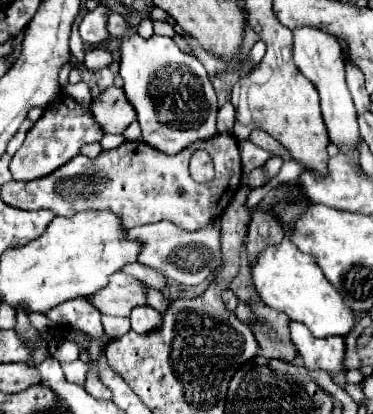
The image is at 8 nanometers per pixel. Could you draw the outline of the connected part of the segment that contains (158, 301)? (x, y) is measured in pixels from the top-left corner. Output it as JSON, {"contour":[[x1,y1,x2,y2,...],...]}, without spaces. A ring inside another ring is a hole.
{"contour":[[150,287,148,289,148,305,154,307,154,309,158,309,158,311,164,311,166,305,168,305,168,299,164,299,160,291,156,291,156,289]]}

